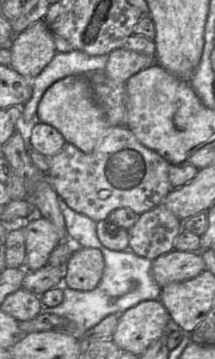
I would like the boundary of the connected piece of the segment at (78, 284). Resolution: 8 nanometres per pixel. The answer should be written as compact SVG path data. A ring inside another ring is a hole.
M76 247L65 265L63 286L73 290L95 289L103 274L104 258L99 249Z

